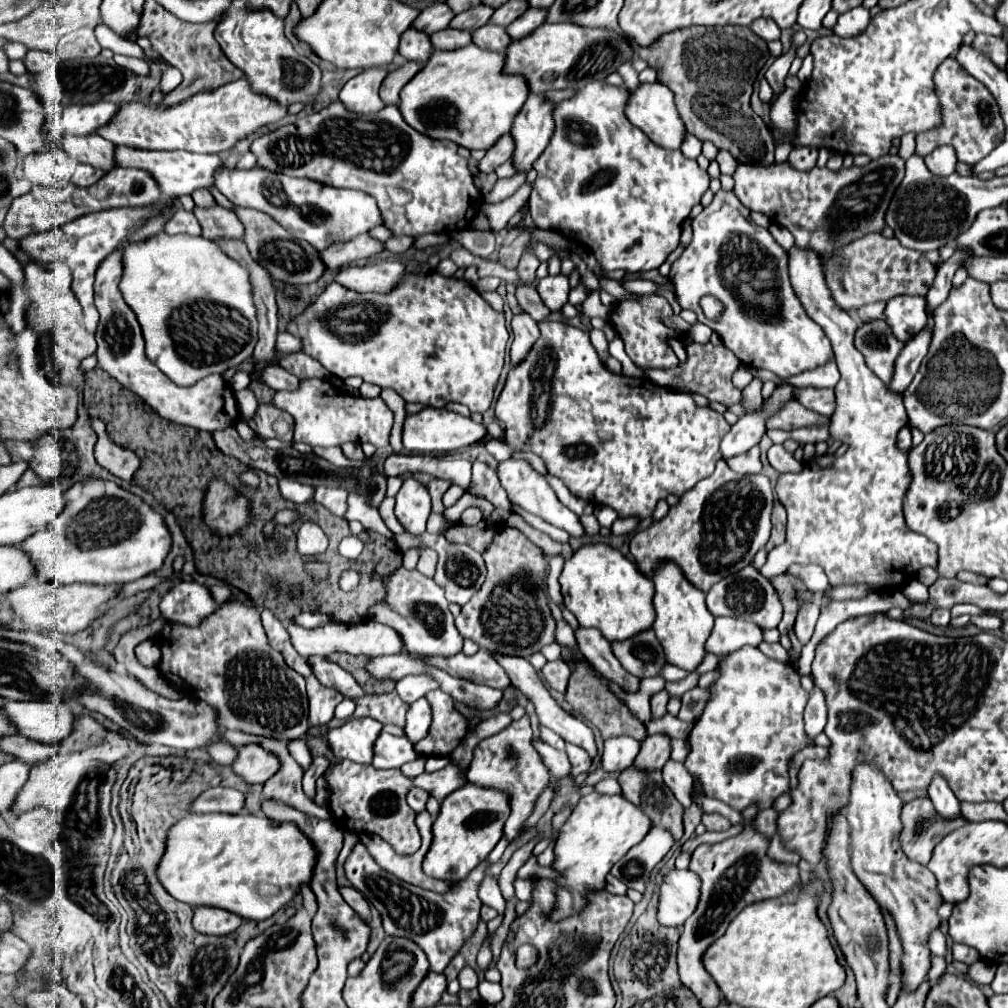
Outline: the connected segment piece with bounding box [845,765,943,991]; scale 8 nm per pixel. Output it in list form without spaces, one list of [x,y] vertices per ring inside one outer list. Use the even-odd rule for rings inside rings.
[[[859,765],[853,773],[851,797],[845,809],[845,817],[851,827],[851,869],[877,905],[893,917],[903,947],[901,985],[913,991],[927,979],[931,969],[929,935],[941,927],[937,909],[943,903],[943,897],[937,891],[937,879],[933,873],[929,873],[921,863],[911,863],[911,859],[901,851],[899,815],[903,803],[885,775],[869,765]]]

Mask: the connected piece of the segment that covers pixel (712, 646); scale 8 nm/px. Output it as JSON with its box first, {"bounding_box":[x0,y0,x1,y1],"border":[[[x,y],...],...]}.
{"bounding_box":[705,617,763,655],"border":[[[717,617],[713,633],[709,635],[705,649],[709,653],[725,655],[741,649],[743,645],[757,647],[763,641],[761,629],[749,621],[741,621],[735,617]]]}

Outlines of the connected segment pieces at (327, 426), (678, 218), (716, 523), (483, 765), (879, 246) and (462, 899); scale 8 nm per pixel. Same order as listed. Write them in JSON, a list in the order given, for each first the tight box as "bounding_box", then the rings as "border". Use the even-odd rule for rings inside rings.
[{"bounding_box":[273,379,393,447],"border":[[[305,379],[301,381],[301,389],[297,393],[275,393],[273,405],[287,411],[295,419],[295,441],[307,443],[311,447],[333,447],[343,445],[347,441],[353,443],[373,443],[375,447],[389,445],[389,433],[393,427],[393,413],[385,405],[381,397],[367,399],[355,395],[339,395],[333,391],[331,395],[323,393],[321,379]]]},{"bounding_box":[529,81,711,273],"border":[[[593,81],[579,89],[571,99],[555,105],[555,131],[547,149],[533,165],[537,171],[537,181],[529,197],[529,211],[537,227],[553,229],[565,237],[573,237],[577,243],[583,243],[603,269],[625,269],[639,273],[657,269],[679,245],[681,223],[689,217],[691,207],[701,201],[711,179],[707,171],[697,165],[697,161],[687,159],[681,151],[661,149],[641,129],[631,125],[631,121],[625,117],[629,95],[631,91],[625,85],[613,87],[605,81]],[[569,117],[589,121],[589,125],[597,129],[597,145],[585,145],[585,149],[581,149],[581,145],[569,145],[569,141],[565,141],[565,121],[569,121]]]},{"bounding_box":[629,461,773,593],"border":[[[719,461],[713,475],[685,493],[679,503],[669,509],[667,517],[635,533],[629,549],[643,575],[651,577],[657,565],[671,561],[693,587],[707,593],[721,579],[751,565],[755,553],[769,539],[771,509],[773,489],[765,475],[739,475],[733,473],[725,461]]]},{"bounding_box":[467,715,549,843],"border":[[[525,715],[523,719],[511,723],[507,729],[501,733],[483,739],[475,749],[473,749],[473,761],[469,765],[467,781],[473,785],[485,785],[493,789],[507,789],[507,793],[513,793],[513,809],[509,815],[509,821],[505,825],[505,837],[509,843],[513,843],[525,829],[527,819],[533,813],[533,807],[539,799],[539,795],[549,787],[549,769],[541,765],[541,759],[537,753],[533,753],[531,745],[531,727],[529,727],[529,717]]]},{"bounding_box":[823,233,937,311],"border":[[[869,233],[861,241],[853,241],[829,261],[829,269],[823,269],[827,285],[833,289],[833,299],[841,309],[855,311],[867,303],[889,301],[897,295],[927,295],[933,285],[937,267],[913,249],[905,249],[895,237],[887,239],[879,233]]]},{"bounding_box":[345,843,487,973],"border":[[[363,843],[355,845],[353,853],[345,863],[345,875],[351,881],[351,885],[359,893],[363,893],[363,897],[381,913],[385,933],[415,941],[425,951],[429,959],[429,969],[435,973],[441,973],[449,965],[449,961],[457,955],[461,945],[473,935],[477,927],[479,909],[481,909],[477,889],[485,877],[485,869],[487,861],[477,865],[463,881],[459,881],[455,889],[449,891],[449,895],[439,895],[417,889],[415,885],[409,883],[401,883],[397,877],[383,871],[375,863],[375,859],[367,853]]]}]

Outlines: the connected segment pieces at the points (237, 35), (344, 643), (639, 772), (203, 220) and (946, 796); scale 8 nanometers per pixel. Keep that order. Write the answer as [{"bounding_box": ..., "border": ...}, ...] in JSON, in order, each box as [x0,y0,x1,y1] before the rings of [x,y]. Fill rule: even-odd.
[{"bounding_box":[215,5,321,105],"border":[[[233,5],[217,23],[215,41],[223,49],[225,57],[245,73],[255,91],[281,103],[305,101],[311,105],[315,101],[321,89],[321,69],[293,49],[283,33],[283,19],[275,17],[269,9]]]},{"bounding_box":[287,621,403,657],"border":[[[287,621],[287,631],[291,635],[291,643],[295,647],[295,651],[303,657],[311,657],[311,655],[331,655],[331,653],[351,653],[351,655],[369,655],[369,657],[377,657],[377,655],[391,655],[391,653],[401,653],[403,645],[401,639],[397,637],[397,633],[393,633],[393,629],[389,629],[387,625],[381,623],[373,623],[373,621],[365,621],[359,625],[343,625],[343,623],[327,623],[323,627],[317,629],[305,629],[295,625],[293,621]]]},{"bounding_box":[619,765,683,841],"border":[[[635,765],[627,767],[619,775],[619,785],[629,801],[641,805],[645,813],[653,817],[653,825],[669,829],[677,841],[683,837],[683,805],[663,783],[659,769],[647,771]]]},{"bounding_box":[193,203,243,239],"border":[[[219,203],[211,205],[211,207],[195,207],[193,209],[197,221],[203,225],[203,235],[207,239],[213,237],[235,237],[235,239],[243,239],[243,225],[237,219],[237,215],[225,207],[221,207]]]},{"bounding_box":[927,777,961,821],"border":[[[935,777],[927,789],[929,799],[935,805],[937,815],[941,815],[947,821],[953,821],[957,817],[961,817],[961,805],[955,797],[955,793],[949,789],[949,785],[945,785],[943,777]]]}]

